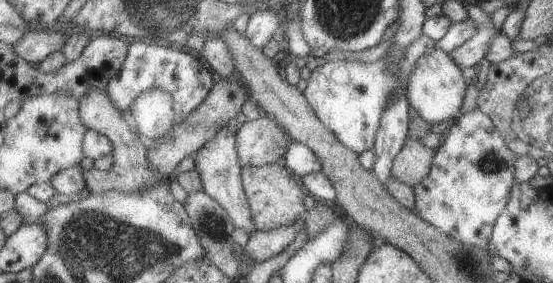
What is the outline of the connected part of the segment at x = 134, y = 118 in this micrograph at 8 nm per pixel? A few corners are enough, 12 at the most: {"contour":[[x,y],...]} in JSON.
{"contour":[[146,89],[128,109],[132,128],[148,139],[174,127],[172,101]]}

